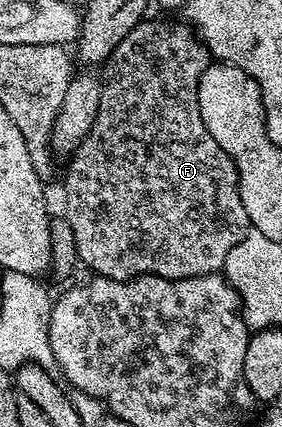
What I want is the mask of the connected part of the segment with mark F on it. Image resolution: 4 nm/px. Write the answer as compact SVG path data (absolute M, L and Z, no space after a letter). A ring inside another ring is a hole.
M142 20L138 26L131 28L127 36L114 48L105 59L100 71L101 95L99 96L99 112L95 112L95 124L91 124L91 132L82 140L81 147L68 159L69 171L65 174L65 210L63 217L71 224L71 232L75 235L77 260L82 267L90 266L94 275L102 278L113 278L122 282L128 278L137 278L141 274L150 274L160 278L190 278L203 274L216 274L227 260L227 252L235 248L245 239L251 227L247 208L243 208L243 200L239 192L237 169L232 160L215 144L215 136L207 132L203 124L203 116L199 116L199 100L197 89L206 66L210 65L211 55L205 49L200 38L192 29L184 30L181 26L172 26L169 22L149 22Z

